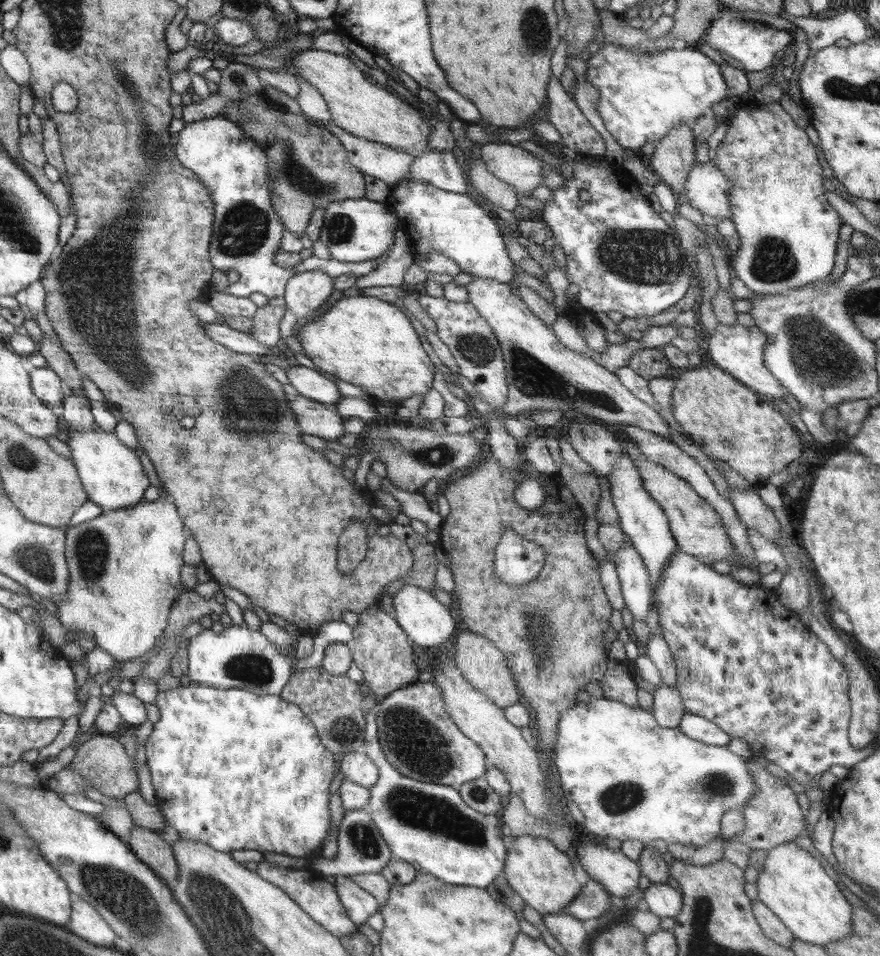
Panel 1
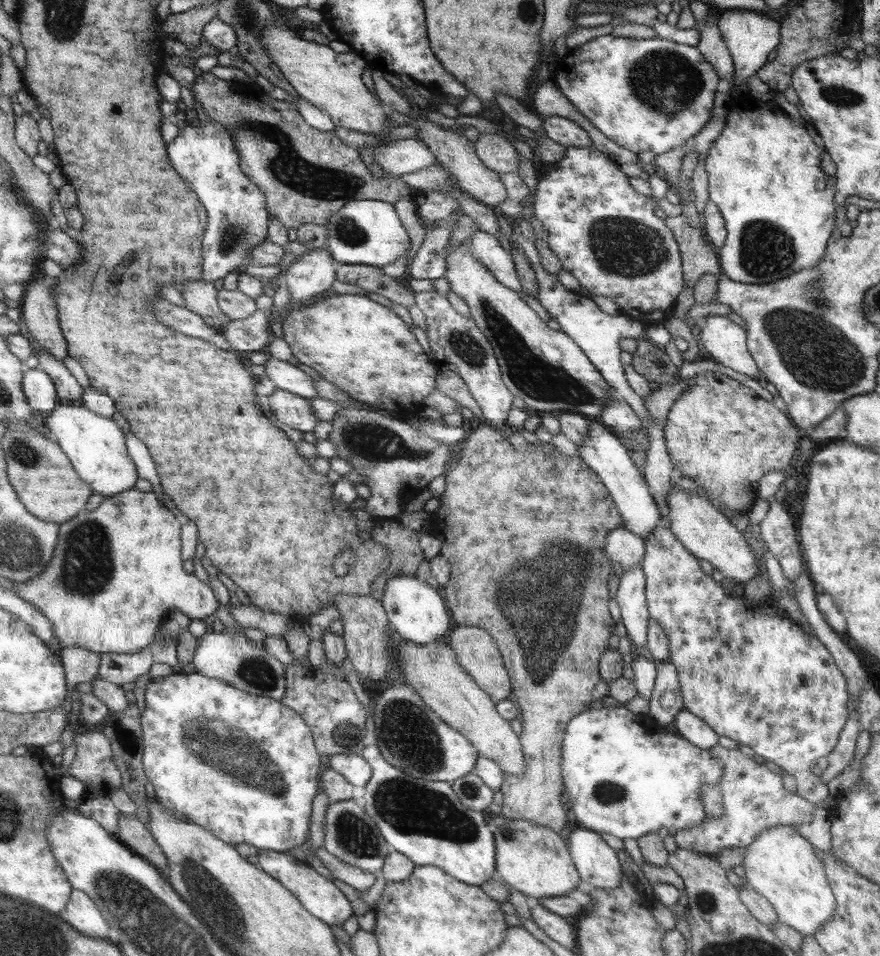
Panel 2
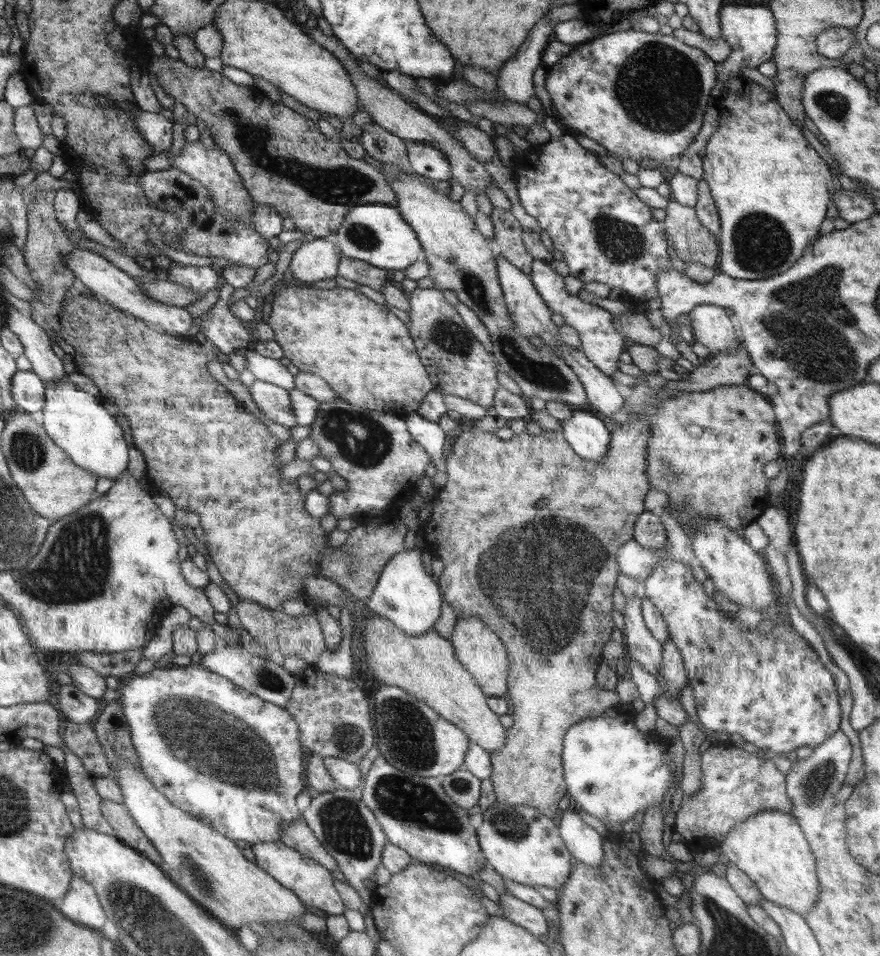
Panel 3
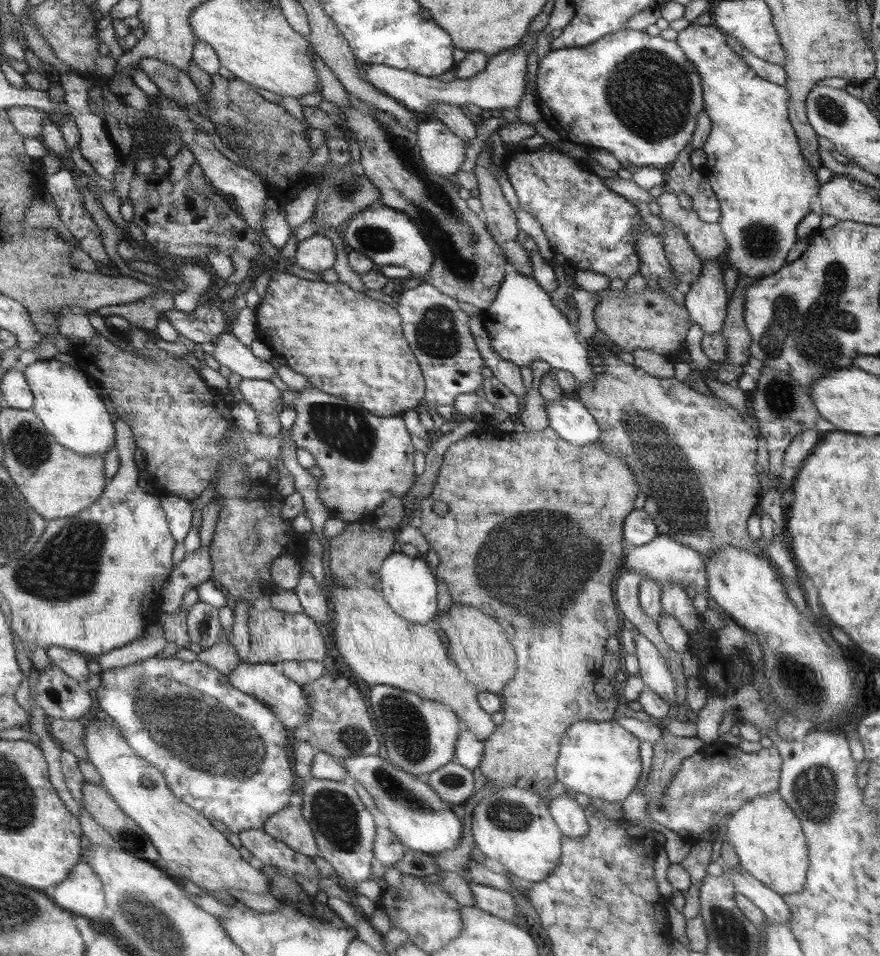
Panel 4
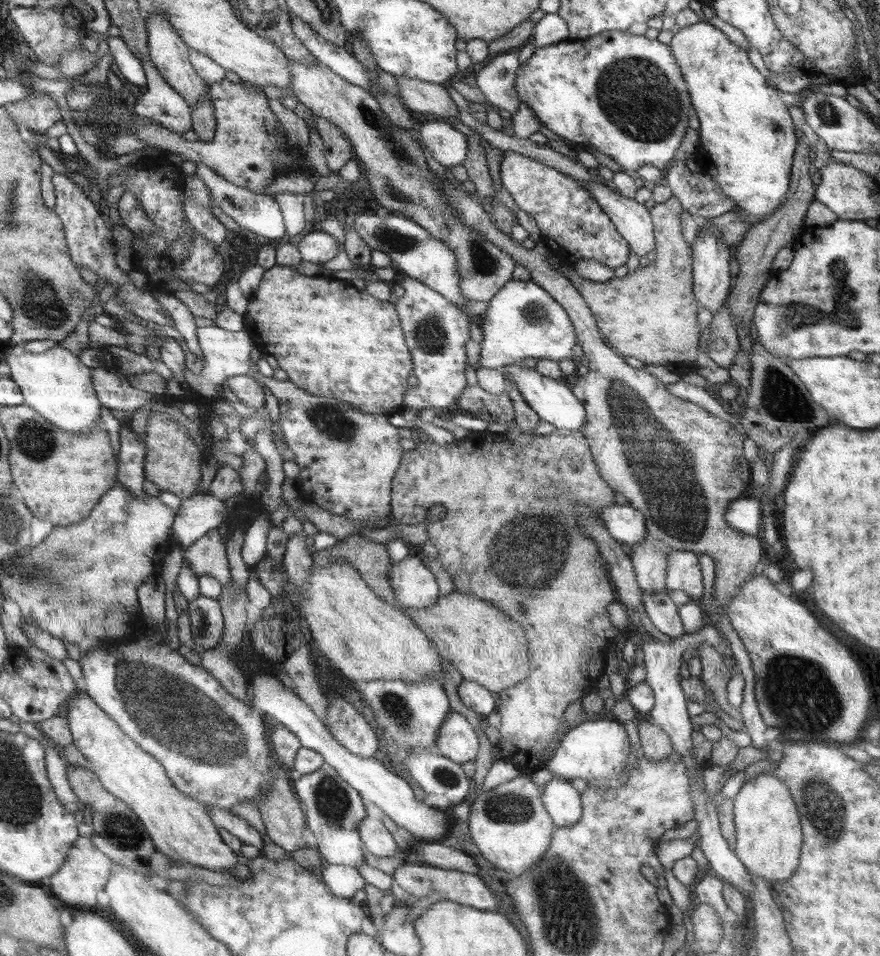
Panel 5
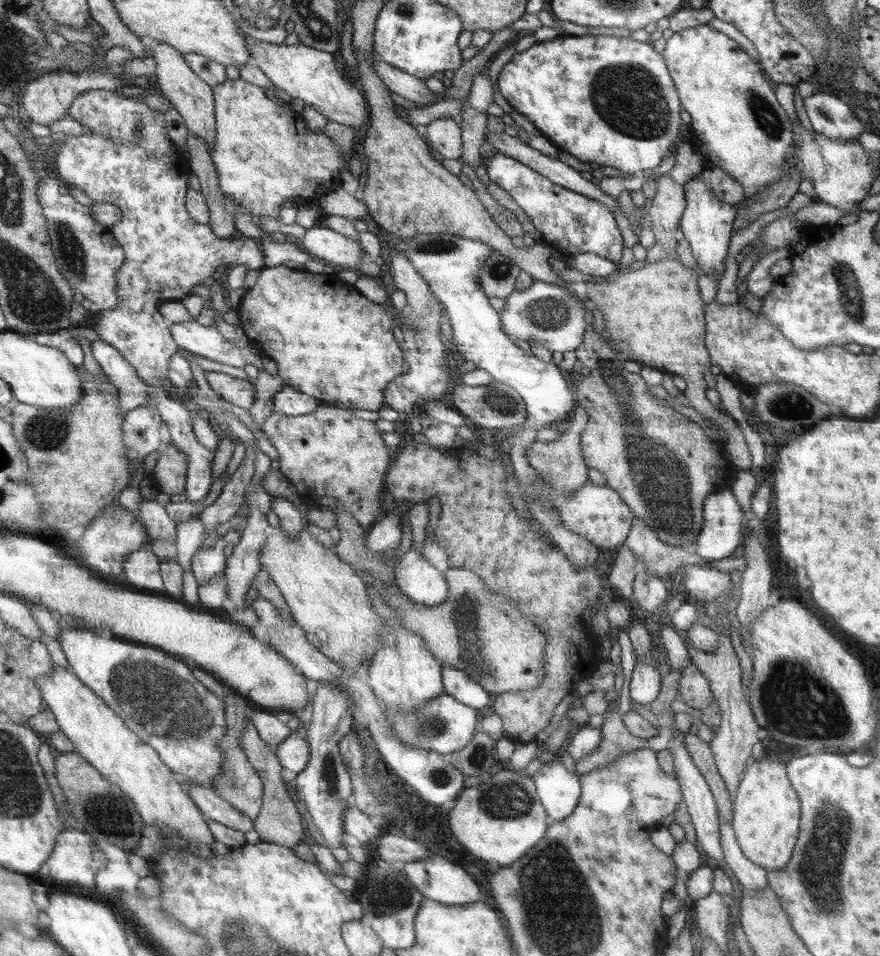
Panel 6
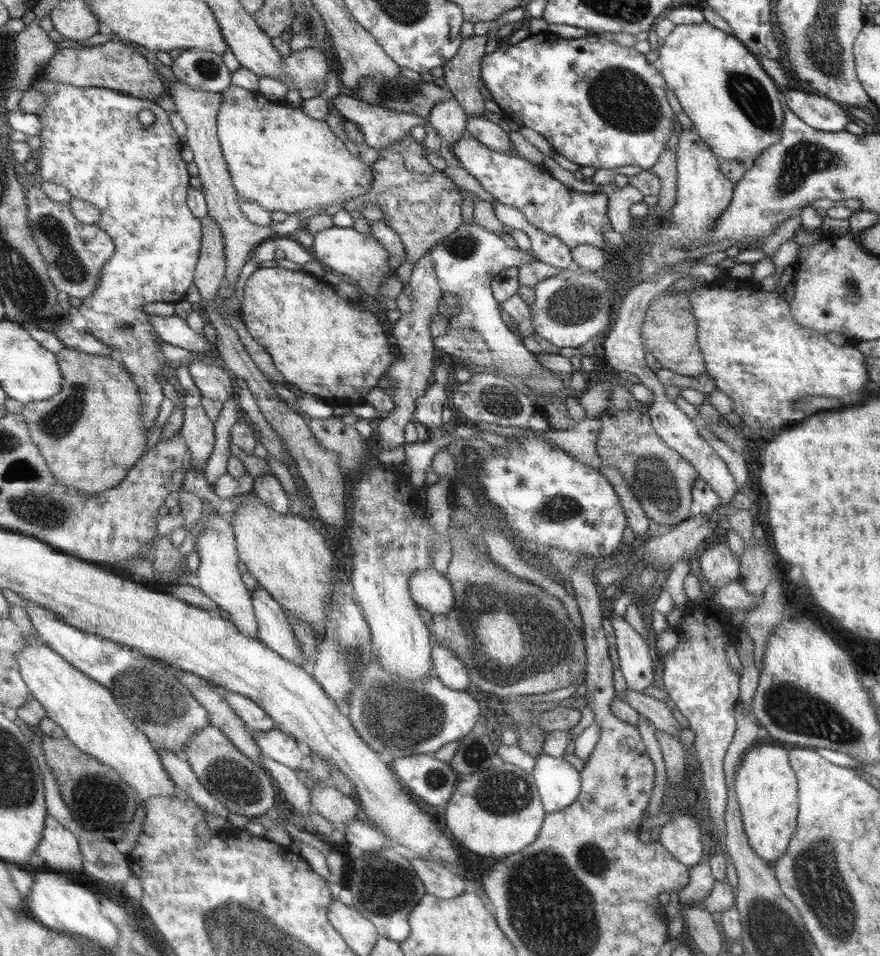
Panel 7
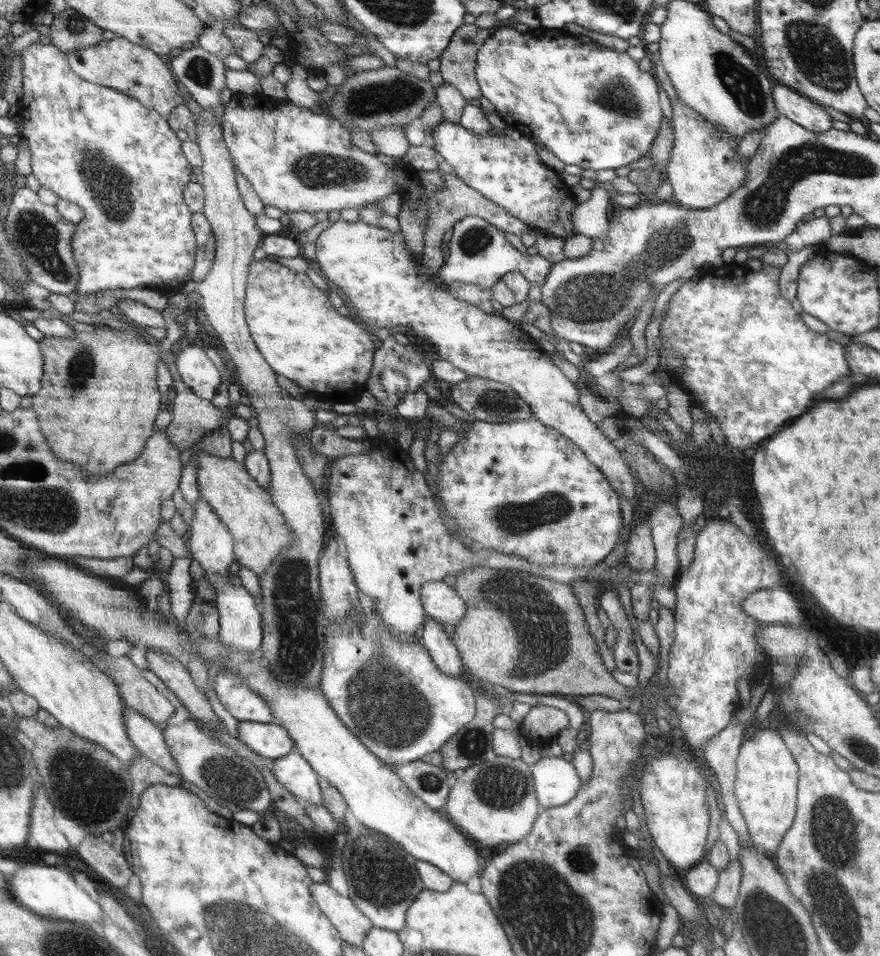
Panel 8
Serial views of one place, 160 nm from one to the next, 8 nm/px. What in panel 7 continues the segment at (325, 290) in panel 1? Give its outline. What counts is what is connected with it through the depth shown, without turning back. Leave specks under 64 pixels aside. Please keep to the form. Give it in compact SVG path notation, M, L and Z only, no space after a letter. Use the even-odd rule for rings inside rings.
M332 226L327 230L315 233L313 235L314 243L310 248L315 260L320 262L327 270L342 274L342 278L354 284L363 297L374 298L378 302L381 312L386 311L386 306L382 301L380 287L386 280L385 276L389 274L390 266L388 257L390 253L384 248L374 236L364 236L354 228L339 228Z

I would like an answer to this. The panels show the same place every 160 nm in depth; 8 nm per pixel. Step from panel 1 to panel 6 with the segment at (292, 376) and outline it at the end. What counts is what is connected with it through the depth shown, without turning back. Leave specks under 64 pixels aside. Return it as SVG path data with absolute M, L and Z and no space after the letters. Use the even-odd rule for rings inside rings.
M192 320L182 324L170 323L170 329L179 347L186 351L233 367L243 368L246 364L253 364L259 372L265 370L262 357L250 352L250 346L234 346L214 326L202 326Z

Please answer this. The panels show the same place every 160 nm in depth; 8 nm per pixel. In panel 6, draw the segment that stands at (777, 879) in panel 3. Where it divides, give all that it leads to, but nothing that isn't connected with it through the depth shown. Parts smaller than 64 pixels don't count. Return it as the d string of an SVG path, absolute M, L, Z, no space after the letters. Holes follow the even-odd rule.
M774 752L768 758L750 762L738 785L731 820L743 854L767 871L784 868L794 852L800 819L799 796L788 778L785 764L779 761Z

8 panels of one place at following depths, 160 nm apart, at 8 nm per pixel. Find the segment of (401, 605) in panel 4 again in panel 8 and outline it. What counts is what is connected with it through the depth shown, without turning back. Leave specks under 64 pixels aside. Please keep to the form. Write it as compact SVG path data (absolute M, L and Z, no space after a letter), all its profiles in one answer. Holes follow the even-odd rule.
M443 581L425 583L422 587L422 602L428 617L441 624L456 626L467 615L466 602Z

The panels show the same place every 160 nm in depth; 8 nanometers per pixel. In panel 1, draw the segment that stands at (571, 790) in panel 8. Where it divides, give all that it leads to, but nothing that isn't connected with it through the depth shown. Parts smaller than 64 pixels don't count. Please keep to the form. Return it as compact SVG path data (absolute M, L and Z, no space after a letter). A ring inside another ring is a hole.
M590 838L578 840L576 855L578 864L588 876L599 882L608 894L616 898L632 895L638 888L641 867L622 851L613 851L596 844Z

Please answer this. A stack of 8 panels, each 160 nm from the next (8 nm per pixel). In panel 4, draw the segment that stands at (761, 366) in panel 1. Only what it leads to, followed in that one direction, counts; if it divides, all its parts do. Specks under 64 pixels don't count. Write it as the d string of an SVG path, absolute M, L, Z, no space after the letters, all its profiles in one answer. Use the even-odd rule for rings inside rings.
M708 259L702 261L703 265L699 277L691 283L691 287L685 290L685 307L689 312L692 322L699 324L705 334L721 331L727 315L728 299L724 287L723 271L720 261Z

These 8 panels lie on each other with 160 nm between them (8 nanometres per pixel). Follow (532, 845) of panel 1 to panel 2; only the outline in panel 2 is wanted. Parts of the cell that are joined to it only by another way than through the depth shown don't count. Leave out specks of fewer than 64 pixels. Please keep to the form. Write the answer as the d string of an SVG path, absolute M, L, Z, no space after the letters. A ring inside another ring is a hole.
M490 813L490 820L497 846L495 876L511 888L519 890L528 898L544 898L562 896L580 884L580 876L572 864L573 858L566 850L566 842L555 829L501 813Z

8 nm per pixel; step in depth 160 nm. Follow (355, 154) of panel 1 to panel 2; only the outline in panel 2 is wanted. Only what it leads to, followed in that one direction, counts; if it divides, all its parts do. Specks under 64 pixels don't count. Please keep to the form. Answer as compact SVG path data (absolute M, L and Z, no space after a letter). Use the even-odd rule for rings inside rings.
M412 138L380 143L379 147L374 147L374 153L374 164L378 164L380 168L384 170L384 176L394 177L395 179L400 179L402 174L422 172L428 169L428 167L432 167L437 160L430 151L430 148L418 139Z

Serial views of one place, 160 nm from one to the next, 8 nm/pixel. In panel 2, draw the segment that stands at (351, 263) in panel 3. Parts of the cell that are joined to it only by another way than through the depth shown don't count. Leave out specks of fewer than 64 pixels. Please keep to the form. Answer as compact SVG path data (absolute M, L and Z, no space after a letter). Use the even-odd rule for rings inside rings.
M339 264L337 266L340 282L356 284L367 292L386 296L393 303L402 306L415 304L415 292L398 284L395 278L384 274L379 267L367 264Z

